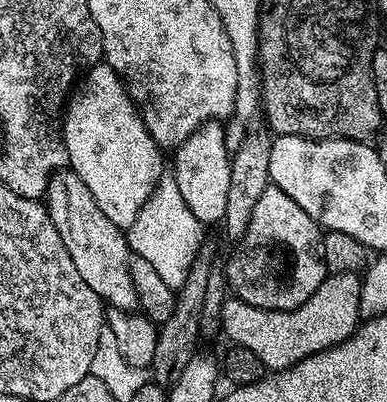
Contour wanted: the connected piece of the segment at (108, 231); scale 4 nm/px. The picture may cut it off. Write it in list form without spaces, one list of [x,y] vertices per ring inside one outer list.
[[[72,169],[57,171],[49,179],[49,188],[43,196],[44,206],[49,212],[55,229],[59,229],[59,237],[63,237],[63,245],[67,253],[71,253],[71,261],[75,261],[75,269],[83,276],[83,281],[95,289],[102,301],[119,311],[137,311],[139,304],[135,285],[131,281],[129,260],[131,252],[126,232],[99,209],[95,197],[91,197],[91,189]]]

